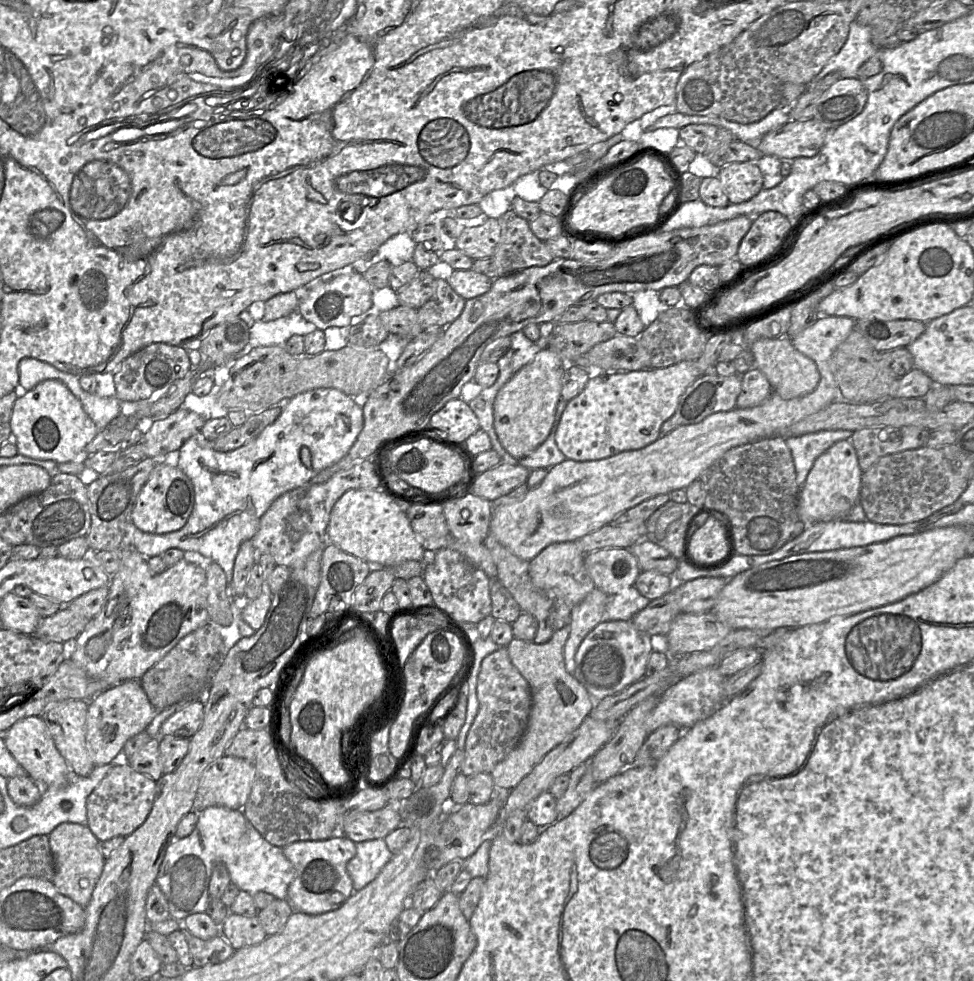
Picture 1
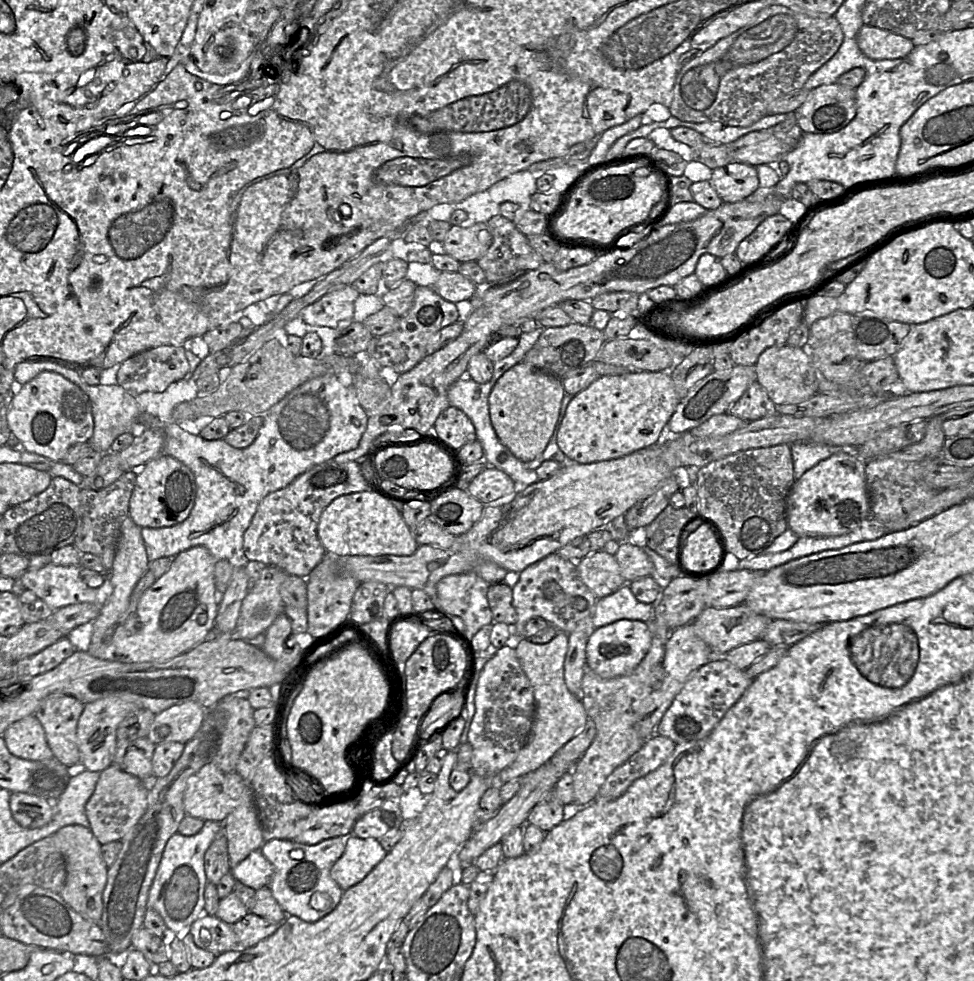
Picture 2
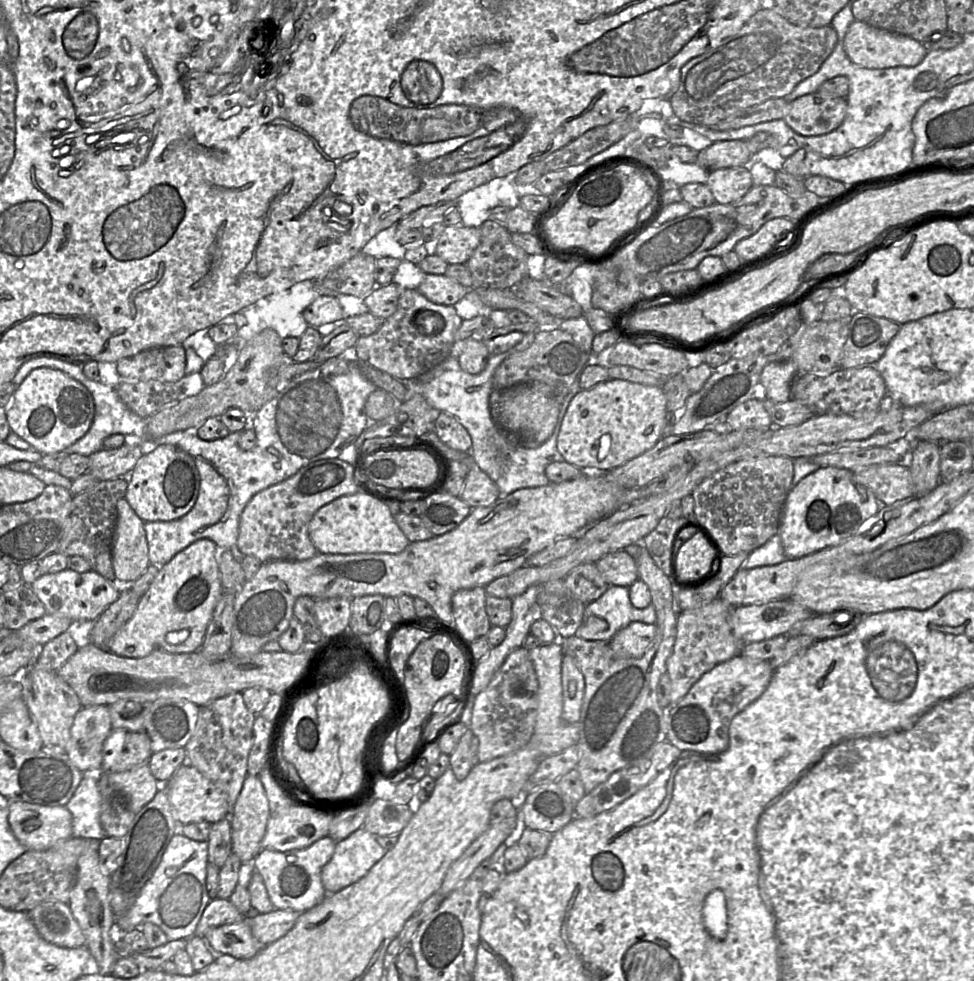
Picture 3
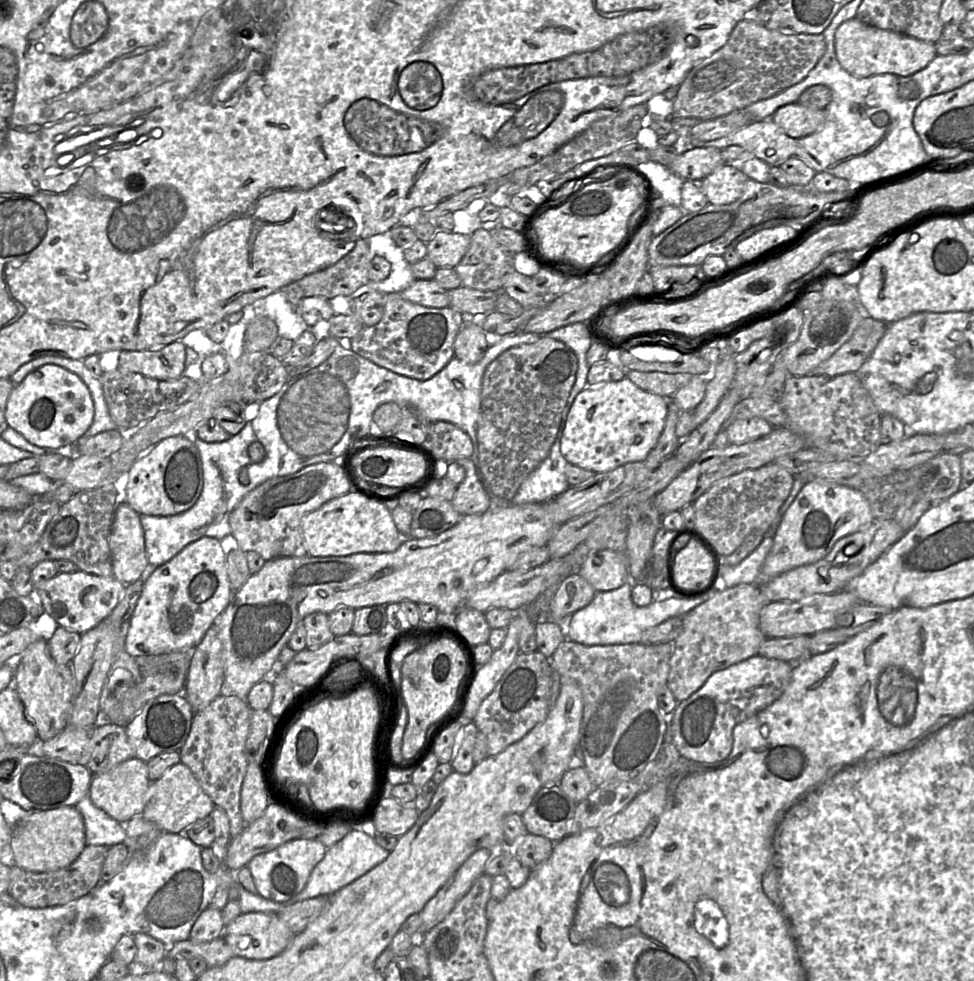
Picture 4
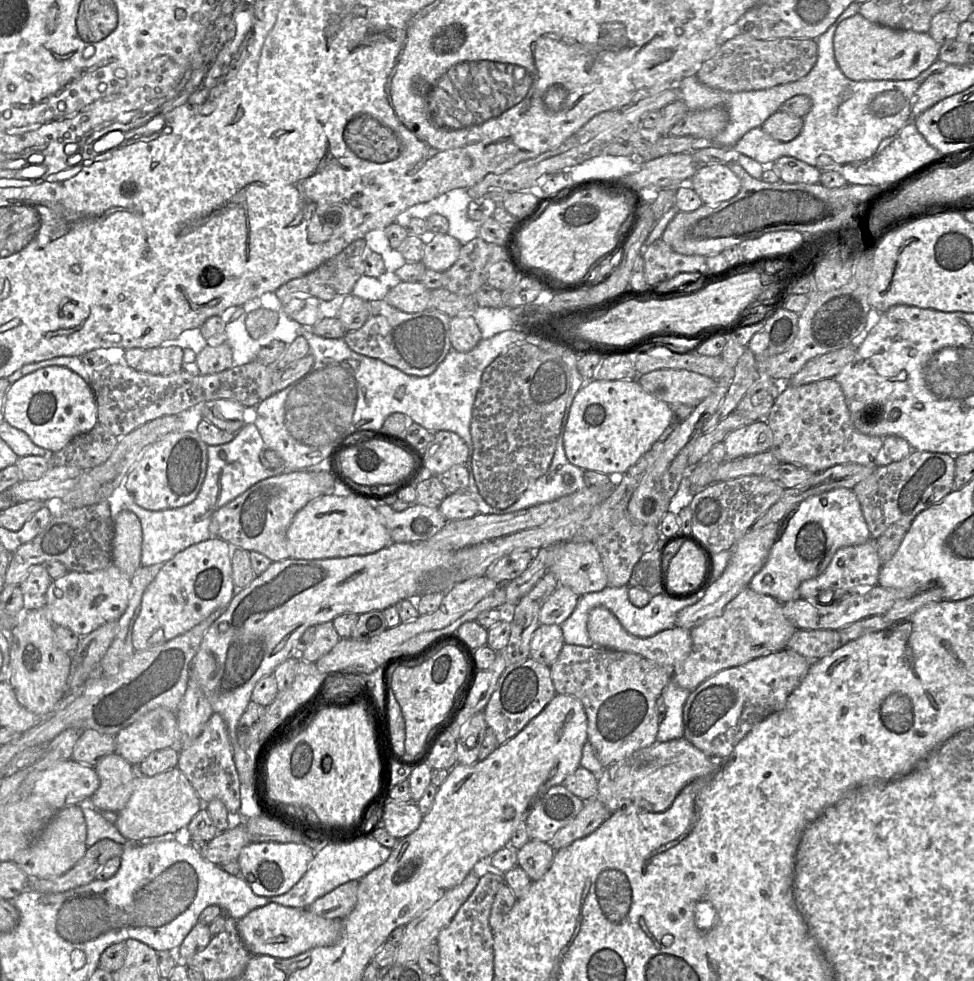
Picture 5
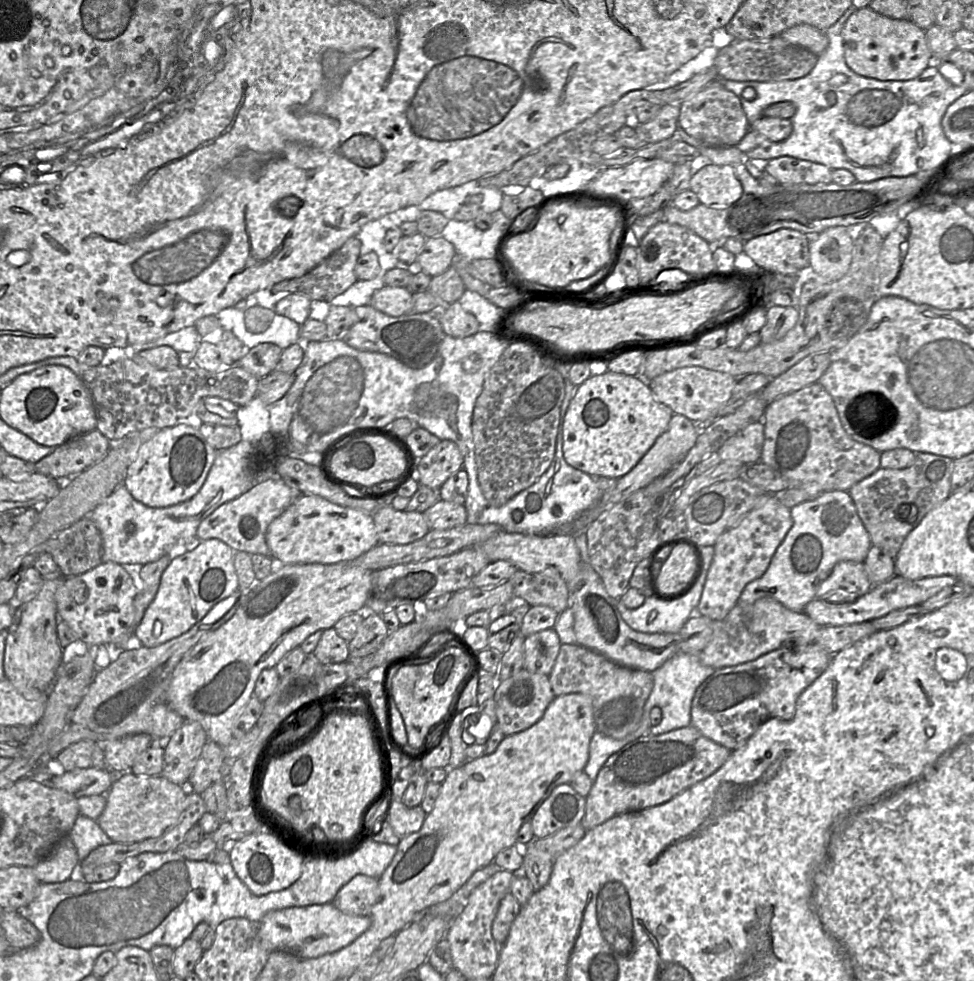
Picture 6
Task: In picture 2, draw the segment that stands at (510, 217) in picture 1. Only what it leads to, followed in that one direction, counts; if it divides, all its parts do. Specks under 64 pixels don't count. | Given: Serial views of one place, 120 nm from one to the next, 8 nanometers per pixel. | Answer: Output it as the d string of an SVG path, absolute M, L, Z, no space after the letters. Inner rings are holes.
M498 214L487 222L492 233L492 244L477 260L485 273L488 285L504 285L512 282L527 271L537 269L544 263L542 257L530 246L528 238L520 232L515 223Z

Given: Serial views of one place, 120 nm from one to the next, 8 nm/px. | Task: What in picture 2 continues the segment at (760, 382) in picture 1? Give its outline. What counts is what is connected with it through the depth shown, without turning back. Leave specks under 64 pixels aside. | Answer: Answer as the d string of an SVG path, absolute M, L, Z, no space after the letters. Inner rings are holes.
M754 380L743 395L731 406L729 412L742 420L754 421L777 413L777 405L765 389Z

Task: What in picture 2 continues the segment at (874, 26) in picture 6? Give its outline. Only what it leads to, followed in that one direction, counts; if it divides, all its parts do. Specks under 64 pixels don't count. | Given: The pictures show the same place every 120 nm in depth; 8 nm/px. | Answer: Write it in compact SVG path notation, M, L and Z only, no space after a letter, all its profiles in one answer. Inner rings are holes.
M868 25L860 28L856 41L862 53L873 60L903 58L915 48L907 37Z

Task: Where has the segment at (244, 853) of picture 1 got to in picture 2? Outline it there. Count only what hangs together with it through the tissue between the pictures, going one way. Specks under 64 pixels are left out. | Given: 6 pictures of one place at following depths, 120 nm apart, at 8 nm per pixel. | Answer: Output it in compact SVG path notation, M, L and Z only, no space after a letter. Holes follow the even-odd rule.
M206 820L202 829L193 836L175 833L168 840L161 862L151 885L147 909L157 911L163 918L168 932L175 932L182 941L193 922L205 912L204 891L208 883L204 856L223 823ZM260 849L252 851L243 861L230 871L235 880L258 890L264 886L270 888L274 873L273 865L263 856Z

